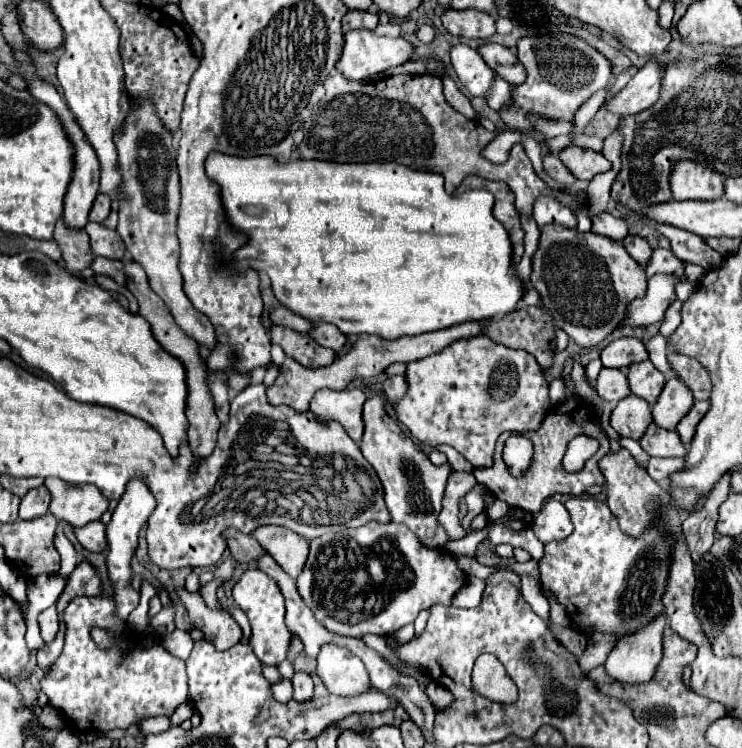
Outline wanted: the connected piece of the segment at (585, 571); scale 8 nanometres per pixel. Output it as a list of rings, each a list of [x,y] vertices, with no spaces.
[[[573,497],[565,507],[575,529],[567,539],[545,545],[539,567],[543,585],[565,605],[575,627],[581,631],[593,627],[625,635],[663,613],[661,595],[669,571],[669,539],[657,529],[649,529],[643,537],[631,539],[619,529],[607,503],[597,499]]]

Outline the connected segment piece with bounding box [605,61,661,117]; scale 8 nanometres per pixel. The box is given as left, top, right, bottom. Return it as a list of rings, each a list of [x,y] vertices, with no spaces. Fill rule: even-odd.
[[[649,61],[643,69],[635,73],[635,77],[619,93],[615,93],[605,103],[605,109],[619,117],[643,111],[657,101],[659,87],[661,87],[659,65],[655,61]]]

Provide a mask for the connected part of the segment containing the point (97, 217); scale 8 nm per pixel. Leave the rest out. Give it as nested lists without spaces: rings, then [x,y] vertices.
[[[99,193],[97,199],[93,201],[93,207],[91,207],[91,213],[89,213],[89,221],[95,221],[95,223],[101,223],[111,211],[111,197],[107,193]]]

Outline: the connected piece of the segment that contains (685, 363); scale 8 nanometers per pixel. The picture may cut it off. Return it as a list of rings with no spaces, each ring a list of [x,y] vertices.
[[[669,353],[667,357],[669,357],[673,371],[693,391],[695,399],[709,399],[711,387],[713,387],[711,379],[709,379],[709,371],[705,371],[705,367],[701,367],[697,363],[697,359],[689,359],[689,357],[677,355],[677,353]]]

